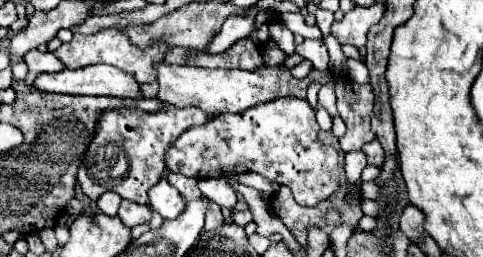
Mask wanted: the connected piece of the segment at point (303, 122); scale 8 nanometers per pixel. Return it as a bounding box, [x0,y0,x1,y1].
[166,98,340,206]

